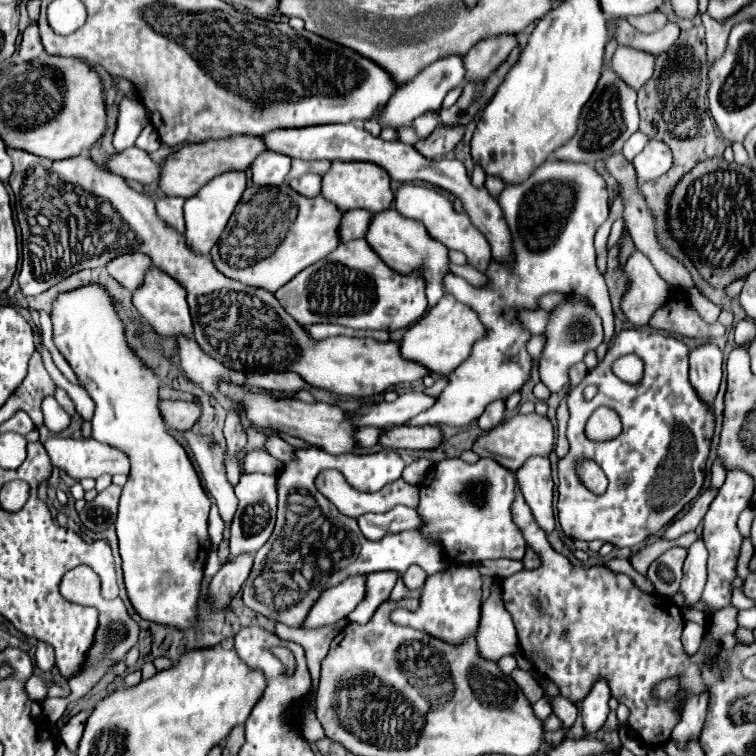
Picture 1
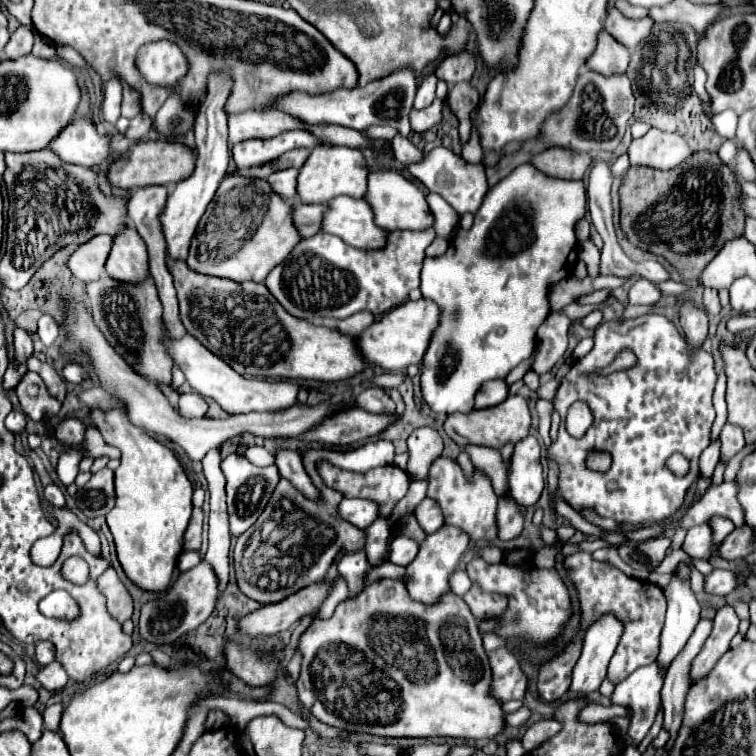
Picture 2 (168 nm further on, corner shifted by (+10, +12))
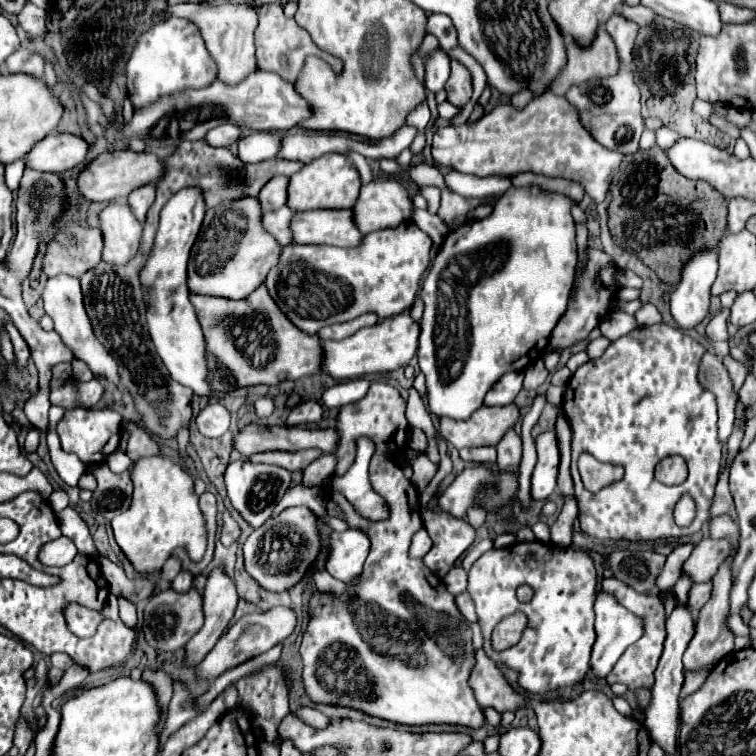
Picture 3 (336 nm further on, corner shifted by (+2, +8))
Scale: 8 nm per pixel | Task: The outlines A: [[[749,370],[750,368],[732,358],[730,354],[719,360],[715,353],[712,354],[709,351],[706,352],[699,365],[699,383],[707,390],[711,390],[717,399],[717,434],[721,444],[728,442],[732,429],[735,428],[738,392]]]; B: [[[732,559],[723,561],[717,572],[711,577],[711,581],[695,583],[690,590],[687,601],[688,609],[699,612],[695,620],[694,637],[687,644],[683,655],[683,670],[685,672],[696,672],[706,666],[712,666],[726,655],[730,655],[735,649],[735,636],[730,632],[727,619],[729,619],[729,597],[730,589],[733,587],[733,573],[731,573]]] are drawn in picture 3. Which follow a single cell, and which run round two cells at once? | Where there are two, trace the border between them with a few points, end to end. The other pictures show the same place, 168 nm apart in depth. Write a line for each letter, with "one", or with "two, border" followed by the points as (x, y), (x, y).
A: two, border (721, 360), (732, 388), (737, 393)
B: two, border (711, 581), (710, 597), (698, 609), (699, 611)

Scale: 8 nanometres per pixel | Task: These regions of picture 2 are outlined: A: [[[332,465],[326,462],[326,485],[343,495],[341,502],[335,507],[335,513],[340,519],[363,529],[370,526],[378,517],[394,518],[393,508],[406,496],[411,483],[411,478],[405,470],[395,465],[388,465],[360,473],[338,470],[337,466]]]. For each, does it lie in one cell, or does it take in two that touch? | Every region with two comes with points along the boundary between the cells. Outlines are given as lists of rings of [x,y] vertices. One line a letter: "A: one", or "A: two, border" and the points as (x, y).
A: two, border (343, 497), (369, 499), (376, 504), (379, 516)

